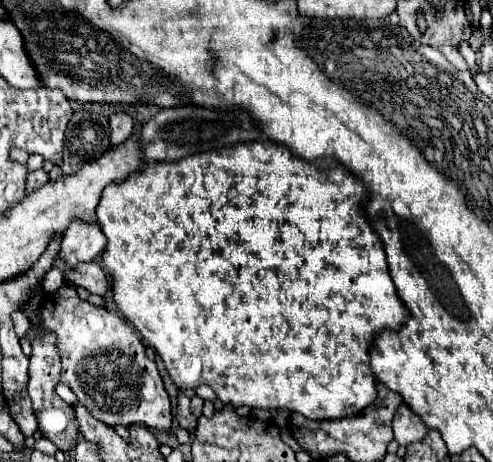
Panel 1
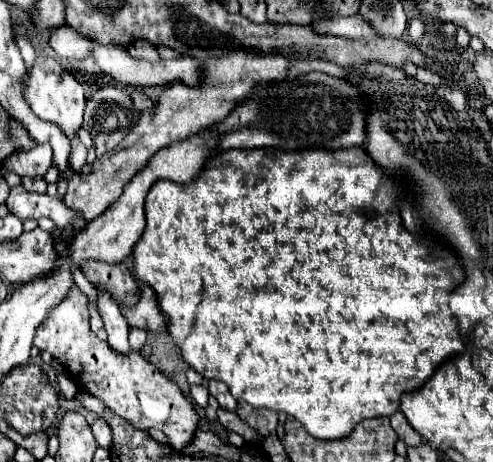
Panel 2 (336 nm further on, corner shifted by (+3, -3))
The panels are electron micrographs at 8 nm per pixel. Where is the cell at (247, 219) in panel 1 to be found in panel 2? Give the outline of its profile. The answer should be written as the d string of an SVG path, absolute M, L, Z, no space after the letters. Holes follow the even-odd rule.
M262 148L262 150L226 150L218 156L214 156L210 162L206 162L206 166L202 168L200 176L196 176L196 180L188 182L188 184L178 184L178 182L172 182L172 180L158 180L150 192L148 192L148 204L144 204L144 210L148 206L148 220L146 220L146 230L140 238L140 242L134 246L134 276L140 280L140 282L146 282L154 288L156 296L158 296L158 306L162 310L162 314L168 318L168 332L174 340L174 344L180 348L182 352L182 358L184 362L194 368L196 372L200 372L202 376L206 378L214 378L214 380L222 380L230 394L236 398L236 400L244 400L248 402L250 406L254 408L268 408L268 410L276 410L276 412L286 412L288 416L294 416L296 420L300 420L304 424L304 428L314 436L314 438L320 438L320 440L336 440L336 438L344 438L352 432L352 428L356 424L360 424L362 420L368 420L368 418L376 418L376 416L390 416L392 412L396 412L400 408L400 394L402 392L412 392L416 388L420 388L430 376L432 372L442 364L446 362L452 354L458 354L464 344L458 336L458 330L456 330L456 324L450 316L450 310L448 310L448 296L450 292L456 288L456 284L460 284L464 280L464 272L458 264L458 260L452 256L452 252L442 246L440 242L432 240L426 242L420 240L422 236L414 236L414 234L408 234L408 230L404 228L402 224L402 218L398 214L398 194L400 192L400 186L392 180L386 180L386 176L380 172L380 168L366 156L366 152L362 148L346 148L346 150L328 150L324 148L310 148L304 150L280 150L278 148L278 154L274 154L272 148Z

